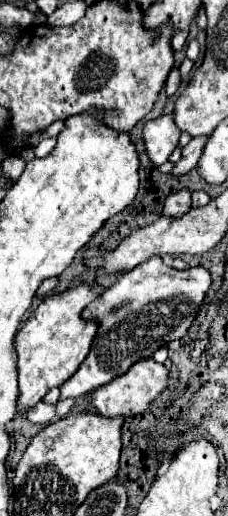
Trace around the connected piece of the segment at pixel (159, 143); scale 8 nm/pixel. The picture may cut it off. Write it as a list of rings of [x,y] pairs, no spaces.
[[[161,115],[153,121],[147,121],[143,127],[143,139],[149,159],[155,165],[163,165],[165,161],[169,161],[171,153],[179,145],[179,135],[181,131],[177,129],[173,115]]]

